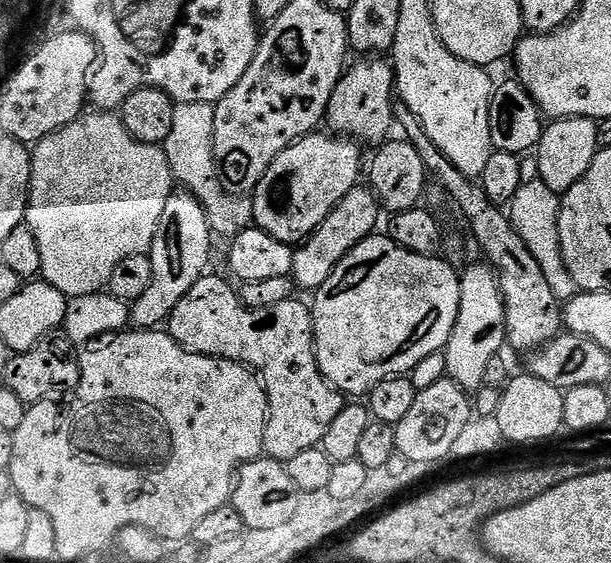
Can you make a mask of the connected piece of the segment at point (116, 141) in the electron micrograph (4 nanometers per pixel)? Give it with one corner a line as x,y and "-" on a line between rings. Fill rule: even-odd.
96,114
100,116
81,115
73,124
67,124
62,130
42,138
31,149
32,181
28,191
28,214
26,223
34,230
34,238
38,242
38,254
42,254
40,276
50,286
62,290
69,298
89,296
95,292
105,291
110,282
110,274
114,274
114,266
122,262
122,258
130,258
130,254
148,254
152,251
152,243
158,234
158,226
162,222
162,210
166,210
166,202
174,191
174,177
170,170
170,162
166,158
163,147
159,144
139,144
126,130
123,119
116,114

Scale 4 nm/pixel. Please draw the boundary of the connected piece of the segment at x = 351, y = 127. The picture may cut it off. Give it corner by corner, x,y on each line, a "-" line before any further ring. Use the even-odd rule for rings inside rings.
364,58
361,64
347,69
341,76
338,86
334,86
334,94
330,94
330,106
326,124
336,134
343,134
356,142
365,145
379,145
389,139
388,131
394,128
394,85
396,73
392,65
384,58

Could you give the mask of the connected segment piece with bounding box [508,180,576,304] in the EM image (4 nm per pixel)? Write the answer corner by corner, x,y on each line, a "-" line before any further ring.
535,180
524,183
519,188
518,193
508,205
508,215
513,228
517,230
533,258
538,261
554,296
564,304
576,295
576,287
562,258
561,234
558,231
560,201
559,193
550,190
541,180

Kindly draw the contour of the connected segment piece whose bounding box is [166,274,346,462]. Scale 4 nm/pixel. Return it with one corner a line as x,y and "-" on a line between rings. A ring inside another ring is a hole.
206,274
174,306
170,314
166,331
168,335
194,354
203,356
220,356
224,360
237,360
239,364
251,366
262,377
264,391
268,393
268,421
264,427
264,452
275,460
287,462
294,454
302,454
302,450
310,450
323,445
326,430
330,430
330,422
338,418
344,409
345,397
332,386
322,374
316,361
316,339
312,333
312,309
300,298
286,302
278,302
278,306
270,306
266,310
248,308
240,301
239,291
231,288
224,280
213,274

